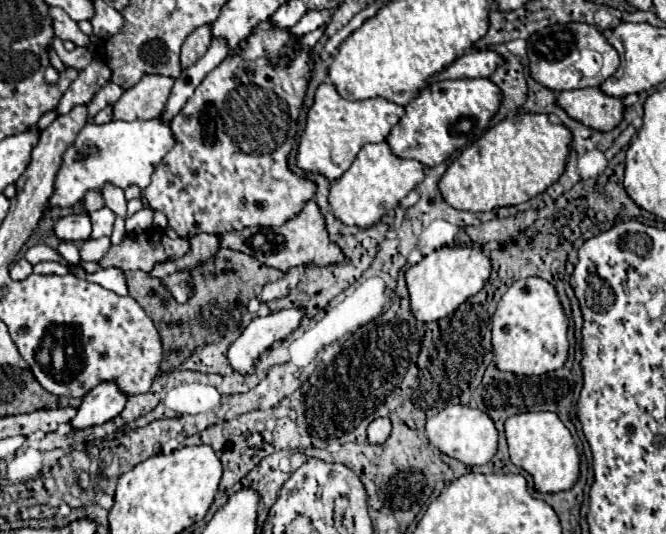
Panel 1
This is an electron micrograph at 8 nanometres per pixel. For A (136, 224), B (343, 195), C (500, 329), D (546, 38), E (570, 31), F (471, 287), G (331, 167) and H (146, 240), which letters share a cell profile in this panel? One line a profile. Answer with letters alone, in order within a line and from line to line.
A
B
C
D E
F
G
H

